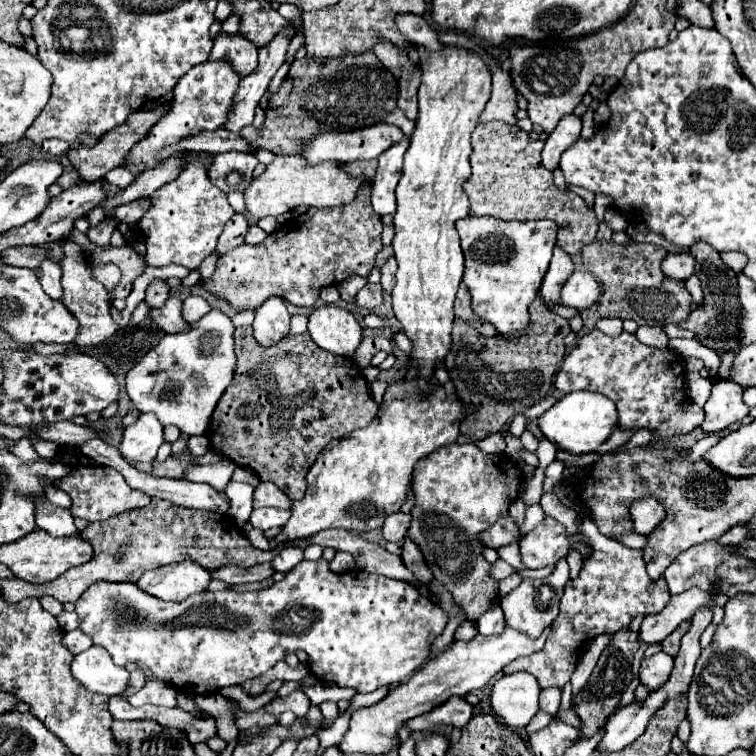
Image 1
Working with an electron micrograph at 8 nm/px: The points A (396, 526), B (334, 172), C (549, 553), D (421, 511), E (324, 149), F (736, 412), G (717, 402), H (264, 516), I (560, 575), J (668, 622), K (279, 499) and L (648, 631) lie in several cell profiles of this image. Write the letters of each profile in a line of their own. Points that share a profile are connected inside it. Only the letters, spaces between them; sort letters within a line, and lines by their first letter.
A
B
C
D
E
F G
H
I
J L
K

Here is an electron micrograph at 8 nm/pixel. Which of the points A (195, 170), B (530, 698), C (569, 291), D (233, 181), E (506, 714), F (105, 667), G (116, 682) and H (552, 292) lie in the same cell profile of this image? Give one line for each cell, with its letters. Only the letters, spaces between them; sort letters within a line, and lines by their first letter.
A
B E
C
D
F G
H

